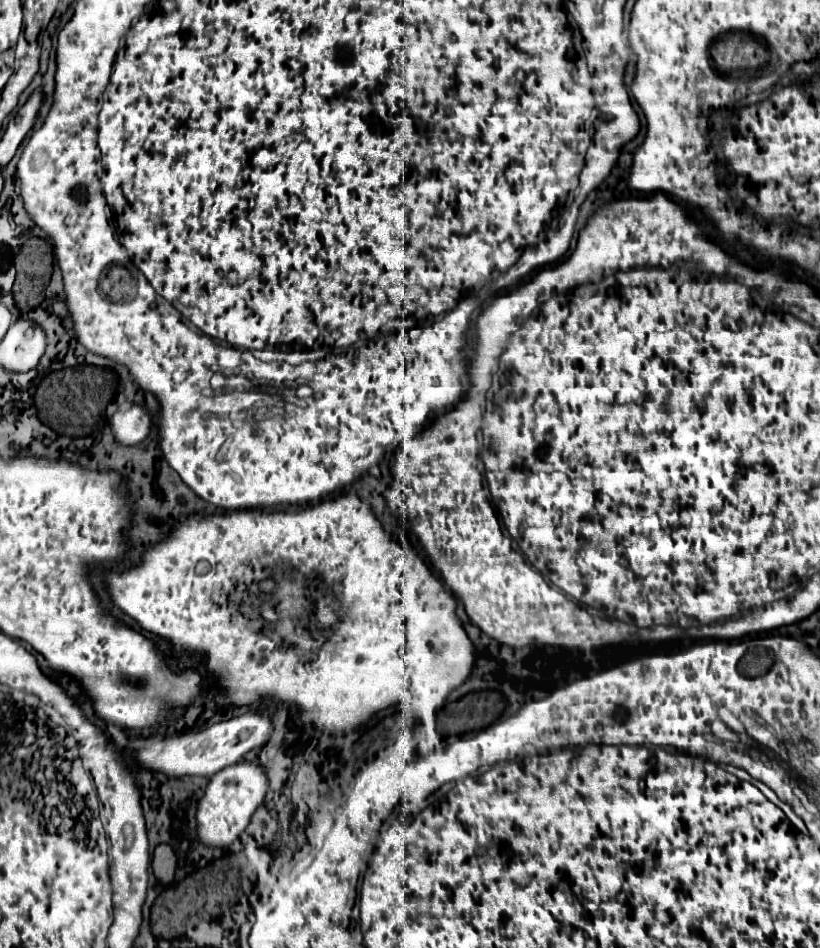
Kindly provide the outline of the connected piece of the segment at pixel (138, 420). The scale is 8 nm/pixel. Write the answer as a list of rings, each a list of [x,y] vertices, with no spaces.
[[[132,404],[128,410],[120,410],[112,416],[112,432],[122,444],[140,444],[148,438],[152,428],[152,414],[142,404]]]

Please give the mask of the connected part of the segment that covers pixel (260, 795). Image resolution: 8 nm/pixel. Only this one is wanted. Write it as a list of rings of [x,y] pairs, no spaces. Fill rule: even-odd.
[[[238,762],[212,776],[208,788],[198,806],[198,836],[210,846],[228,846],[248,826],[254,810],[264,802],[268,794],[266,770],[254,762]]]

